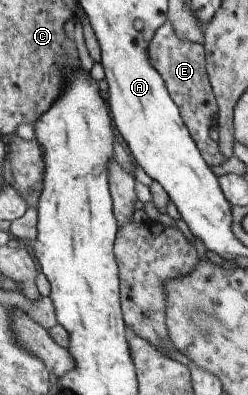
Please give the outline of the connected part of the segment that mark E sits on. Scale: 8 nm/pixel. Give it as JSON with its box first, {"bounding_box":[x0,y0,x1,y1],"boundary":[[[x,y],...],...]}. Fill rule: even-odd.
{"bounding_box":[148,21,226,167],"boundary":[[[166,21],[150,40],[148,56],[152,66],[161,73],[172,100],[178,105],[184,124],[196,143],[196,148],[201,152],[202,158],[211,167],[224,164],[226,158],[222,156],[218,143],[210,138],[210,130],[217,125],[216,114],[219,113],[219,108],[209,81],[204,45],[184,42],[182,38],[178,38],[172,24]]]}

